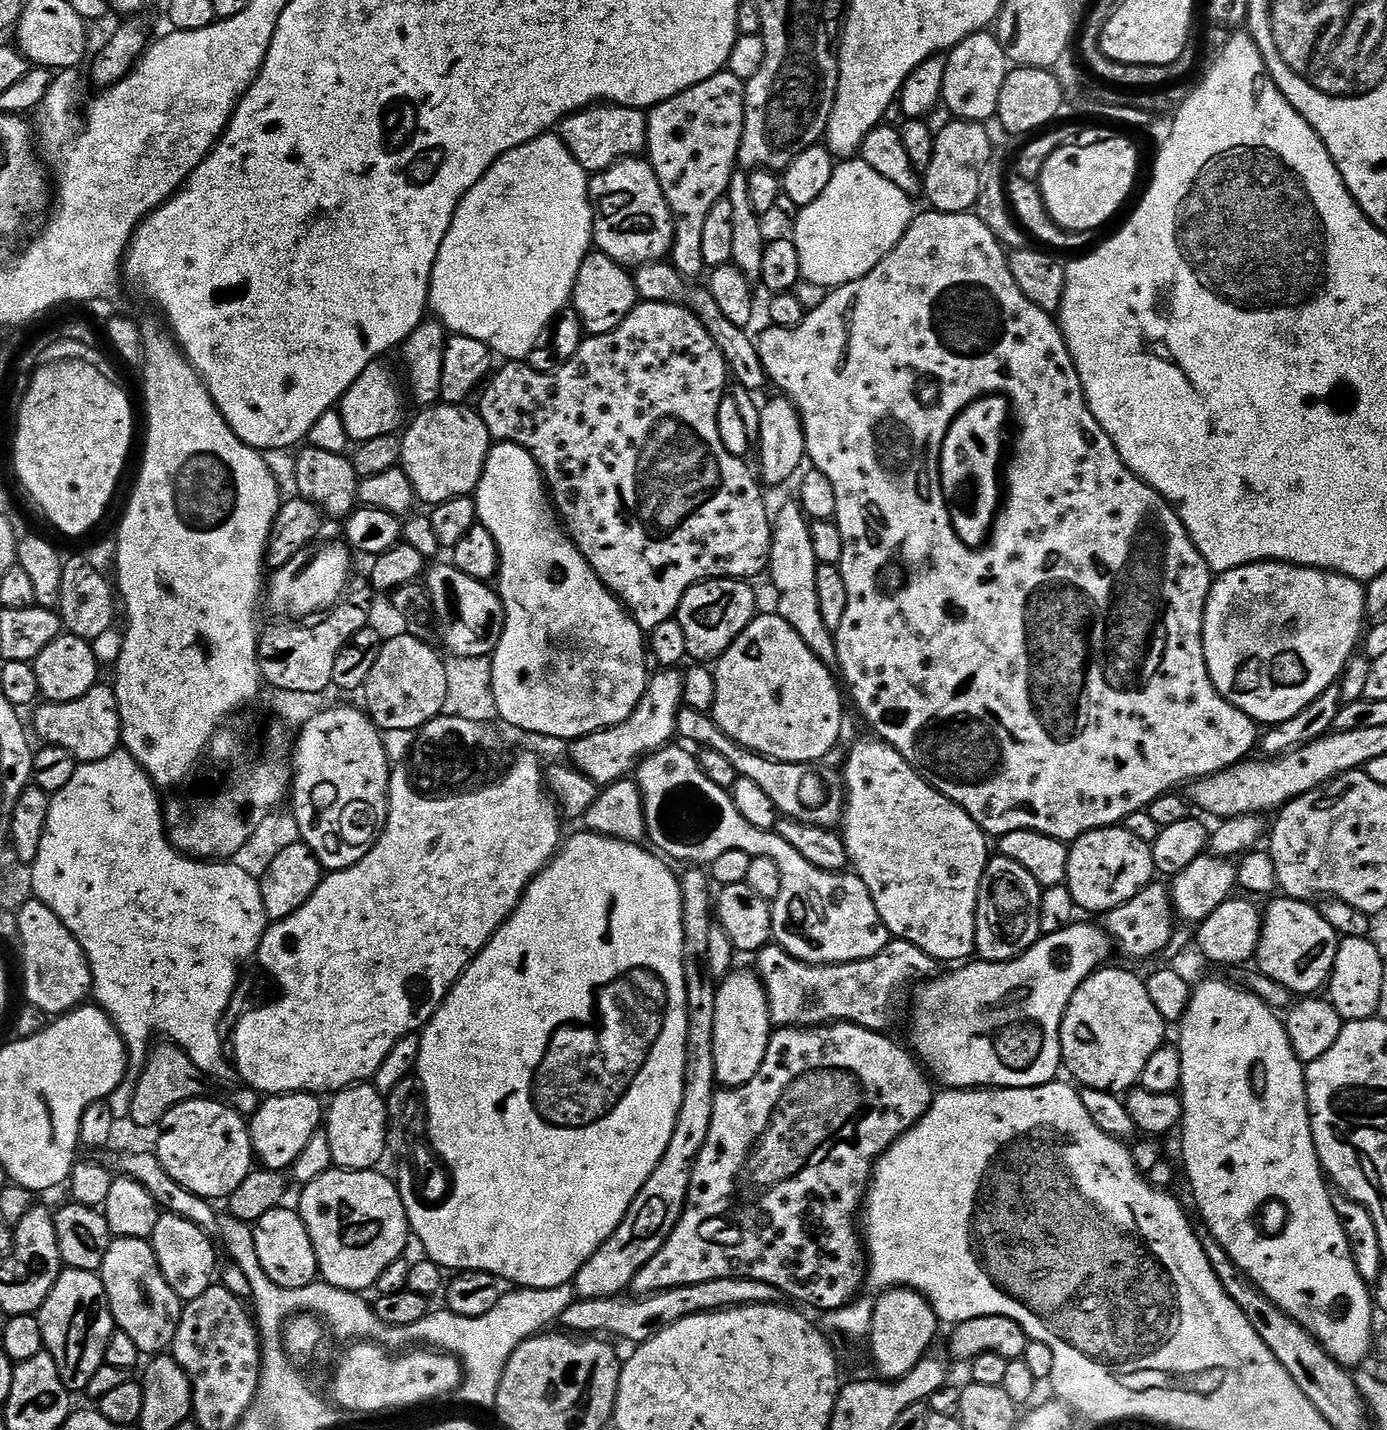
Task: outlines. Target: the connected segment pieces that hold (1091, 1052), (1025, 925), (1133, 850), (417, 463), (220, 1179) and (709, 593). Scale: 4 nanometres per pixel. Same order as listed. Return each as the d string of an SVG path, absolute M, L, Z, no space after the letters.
M1101 967L1085 978L1082 986L1070 998L1066 1019L1060 1027L1060 1054L1066 1068L1072 1071L1071 1079L1077 1085L1113 1094L1124 1094L1137 1087L1146 1061L1150 1054L1166 1043L1164 1028L1166 1022L1158 1014L1154 1002L1150 1002L1147 983L1139 980L1132 972L1124 968Z
M999 854L989 859L982 874L976 907L976 952L984 962L1001 964L1016 960L1040 939L1040 884L1026 870L1010 858Z
M1123 826L1099 828L1083 832L1071 841L1068 849L1068 879L1066 887L1077 909L1107 914L1113 908L1130 902L1139 892L1153 883L1157 875L1152 846L1136 838Z
M437 402L420 410L412 425L406 428L402 432L400 464L421 505L435 506L475 493L494 444L479 411L472 409L471 412L468 406Z
M208 1099L187 1100L171 1108L163 1118L162 1127L159 1129L160 1137L156 1140L154 1151L162 1166L167 1169L171 1169L172 1164L182 1163L188 1156L188 1177L186 1177L188 1189L209 1202L217 1202L216 1200L223 1201L231 1197L232 1192L238 1190L238 1186L242 1186L249 1172L253 1171L254 1153L249 1121L245 1117L243 1120L234 1109Z
M713 578L702 580L686 590L674 619L686 634L688 654L693 661L715 661L740 637L742 630L746 630L746 626L756 619L756 592L748 584L751 583L744 578Z

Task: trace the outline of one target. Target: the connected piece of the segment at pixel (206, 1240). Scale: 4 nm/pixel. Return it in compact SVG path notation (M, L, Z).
M164 1212L154 1226L150 1243L158 1258L162 1278L170 1282L170 1290L174 1290L181 1302L198 1298L198 1294L206 1294L206 1290L213 1287L218 1263L216 1264L216 1248L208 1236L211 1235L205 1229L172 1212Z

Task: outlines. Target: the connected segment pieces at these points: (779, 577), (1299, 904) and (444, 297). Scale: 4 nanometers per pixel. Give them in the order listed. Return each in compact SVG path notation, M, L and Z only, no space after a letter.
M797 501L786 503L774 518L772 529L772 554L770 557L770 573L772 584L780 595L778 614L806 642L806 646L821 662L829 666L836 664L836 637L822 622L822 610L818 610L818 586L816 585L816 569L814 558L814 542L810 521L802 506Z
M1287 898L1273 899L1268 912L1263 913L1260 925L1260 941L1256 947L1254 957L1255 963L1260 963L1260 968L1276 984L1281 984L1284 988L1289 988L1292 992L1304 992L1300 994L1316 994L1328 983L1328 977L1332 974L1334 958L1341 942L1341 937L1326 922L1326 918L1320 913L1319 907L1303 900L1289 900Z
M545 134L536 140L526 142L498 158L490 170L468 193L462 198L458 210L452 219L450 230L446 238L442 238L442 246L438 250L438 258L434 262L432 271L432 285L428 291L428 302L435 319L443 324L449 333L457 336L469 336L478 342L482 342L487 348L491 348L497 357L505 356L503 359L508 362L524 362L532 353L536 345L538 334L546 330L546 326L559 314L572 299L572 287L578 278L578 270L582 262L587 258L590 249L593 247L592 238L592 204L588 201L589 173L574 162L574 154L566 150L566 146L560 141L559 135Z

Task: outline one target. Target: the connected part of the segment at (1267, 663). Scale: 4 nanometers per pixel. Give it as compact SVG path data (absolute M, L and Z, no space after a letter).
M1261 560L1259 564L1247 564L1241 568L1235 568L1229 572L1217 575L1212 581L1212 589L1208 592L1208 601L1206 602L1206 610L1204 611L1204 657L1206 658L1208 673L1212 679L1212 685L1214 685L1214 687L1219 690L1220 695L1226 697L1234 707L1238 710L1242 710L1250 719L1259 722L1261 725L1275 726L1282 722L1286 722L1290 718L1294 718L1303 710L1303 708L1310 706L1310 702L1314 702L1314 698L1318 698L1326 691L1326 689L1333 687L1333 685L1339 681L1340 677L1343 676L1344 667L1347 666L1348 661L1353 659L1355 652L1352 651L1354 651L1355 648L1357 651L1358 645L1362 640L1362 633L1366 628L1366 624L1364 626L1364 620L1366 621L1366 613L1364 611L1364 590L1365 585L1361 583L1361 581L1351 580L1349 576L1339 576L1337 572L1324 572L1320 568L1303 568L1297 564L1279 564L1277 560Z

